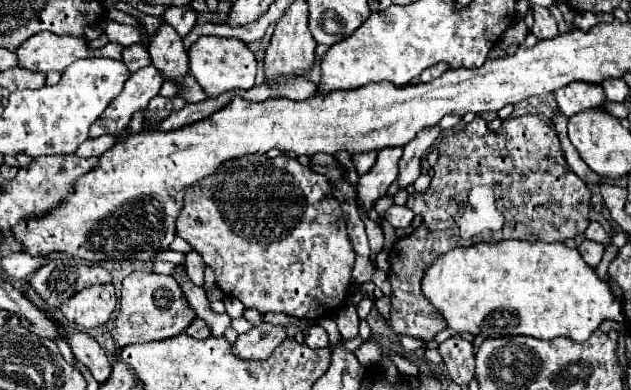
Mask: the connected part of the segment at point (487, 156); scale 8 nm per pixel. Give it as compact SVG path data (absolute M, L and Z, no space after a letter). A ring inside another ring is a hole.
M524 115L520 119L506 119L498 131L490 131L482 117L476 117L462 131L444 137L438 143L438 163L434 165L434 177L426 193L408 195L406 205L422 215L422 225L410 235L400 237L390 247L390 283L392 283L392 309L390 309L390 329L396 335L408 335L420 339L424 345L434 341L434 337L446 329L444 317L430 305L430 301L420 291L420 281L426 267L434 257L474 243L496 243L506 239L528 239L528 241L564 241L574 239L588 227L588 207L590 189L586 183L568 167L560 139L552 127L548 127L538 115Z

